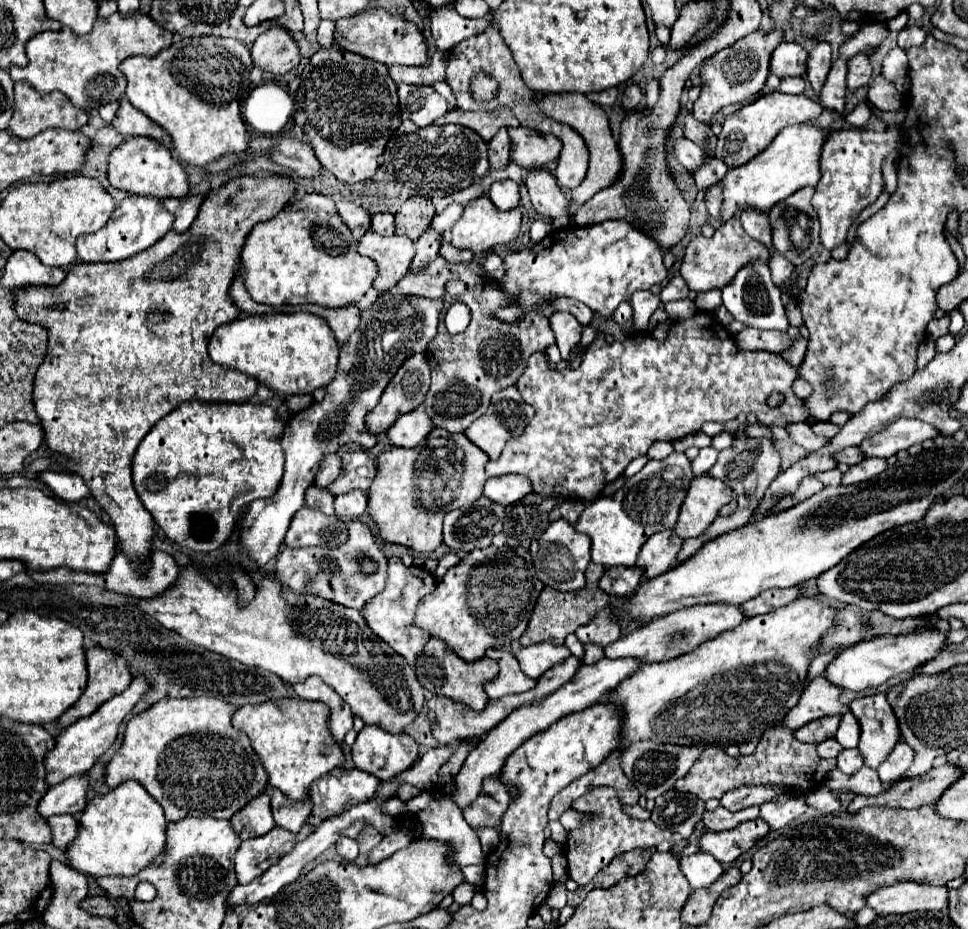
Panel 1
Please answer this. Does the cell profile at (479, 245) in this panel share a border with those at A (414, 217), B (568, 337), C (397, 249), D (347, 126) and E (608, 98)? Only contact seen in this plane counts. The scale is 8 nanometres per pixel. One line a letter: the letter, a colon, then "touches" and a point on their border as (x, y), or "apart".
A: apart
B: apart
C: apart
D: apart
E: apart

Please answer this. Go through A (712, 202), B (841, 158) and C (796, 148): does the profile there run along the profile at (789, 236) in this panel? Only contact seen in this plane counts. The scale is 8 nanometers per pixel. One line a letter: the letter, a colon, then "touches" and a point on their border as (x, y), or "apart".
A: apart
B: touches (817, 216)
C: touches (791, 194)

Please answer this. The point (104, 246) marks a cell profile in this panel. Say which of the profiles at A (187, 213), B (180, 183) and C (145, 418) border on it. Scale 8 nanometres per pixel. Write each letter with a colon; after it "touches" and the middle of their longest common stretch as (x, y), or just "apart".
A: touches (169, 212)
B: touches (145, 196)
C: touches (127, 257)

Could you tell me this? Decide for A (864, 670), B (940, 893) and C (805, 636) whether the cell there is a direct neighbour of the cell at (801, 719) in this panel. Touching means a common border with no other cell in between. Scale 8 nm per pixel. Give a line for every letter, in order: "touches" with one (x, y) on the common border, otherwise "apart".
A: touches (832, 682)
B: apart
C: touches (797, 702)

